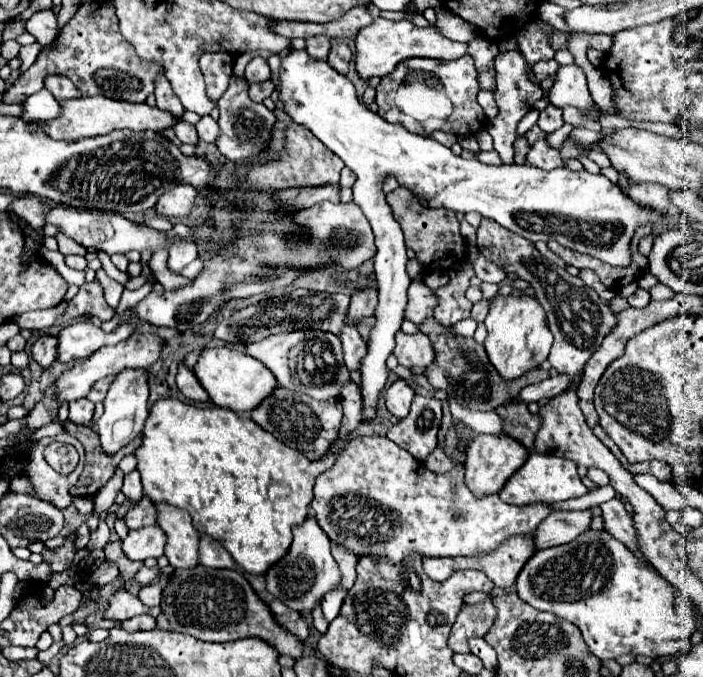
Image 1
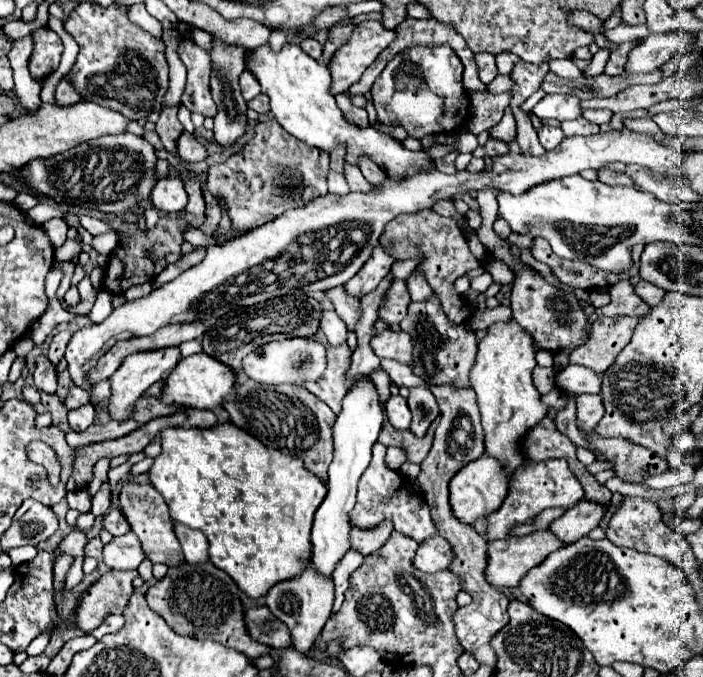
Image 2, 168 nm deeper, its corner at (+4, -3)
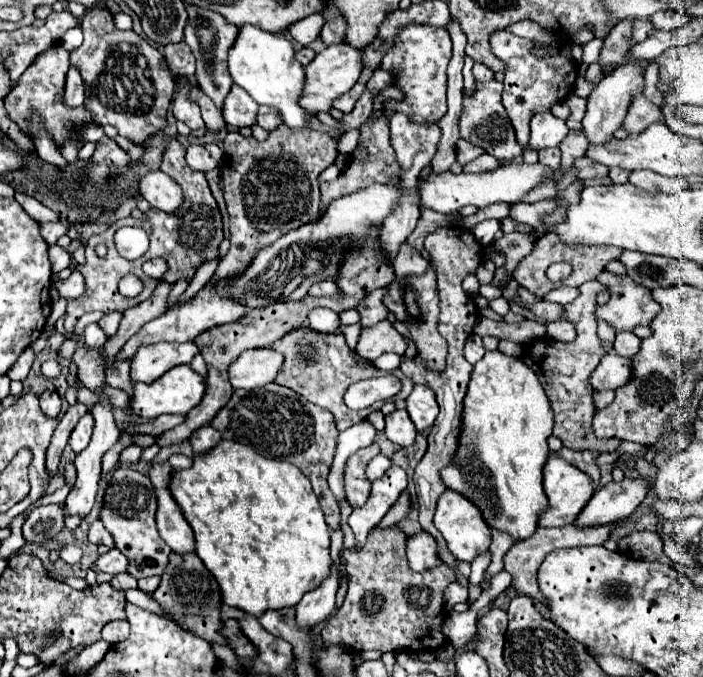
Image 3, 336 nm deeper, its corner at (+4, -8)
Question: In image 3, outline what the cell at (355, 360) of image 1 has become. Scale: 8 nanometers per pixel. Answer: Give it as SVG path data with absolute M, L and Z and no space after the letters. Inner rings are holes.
M316 307L310 311L308 319L310 319L310 327L318 333L338 333L340 329L340 317L330 309Z

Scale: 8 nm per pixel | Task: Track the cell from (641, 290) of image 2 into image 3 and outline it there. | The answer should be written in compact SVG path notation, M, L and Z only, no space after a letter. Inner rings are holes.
M604 271L598 275L598 281L610 289L610 301L606 305L598 305L596 317L606 319L616 331L622 331L622 329L632 331L636 325L648 325L652 321L652 317L656 317L656 313L660 311L660 305L654 301L652 293L628 277L616 277L616 275Z

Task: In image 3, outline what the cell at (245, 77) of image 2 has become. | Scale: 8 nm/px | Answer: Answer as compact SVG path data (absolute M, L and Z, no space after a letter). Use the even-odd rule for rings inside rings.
M232 85L226 101L224 101L224 121L232 127L252 127L256 123L256 111L258 103L238 85Z

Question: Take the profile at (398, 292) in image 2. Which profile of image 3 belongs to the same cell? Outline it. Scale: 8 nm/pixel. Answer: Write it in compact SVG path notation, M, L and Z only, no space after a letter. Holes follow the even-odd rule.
M376 289L374 293L370 293L360 305L358 305L358 313L360 313L360 323L362 327L372 327L380 321L388 319L390 309L384 303L384 295L386 289Z

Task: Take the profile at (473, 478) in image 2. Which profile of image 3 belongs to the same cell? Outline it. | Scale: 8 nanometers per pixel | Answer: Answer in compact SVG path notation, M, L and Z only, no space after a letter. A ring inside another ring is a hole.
M446 489L440 495L434 517L436 517L434 525L444 535L448 549L452 551L452 555L458 561L472 561L478 553L482 553L490 547L492 529L482 521L482 513L478 513L478 509L474 509L474 505L470 505L470 501L466 501L466 497L462 497L460 493L454 493L454 489Z

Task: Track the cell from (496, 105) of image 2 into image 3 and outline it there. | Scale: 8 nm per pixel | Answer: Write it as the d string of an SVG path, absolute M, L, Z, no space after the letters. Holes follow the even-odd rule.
M466 57L466 61L464 61L464 91L466 93L474 93L474 85L476 85L476 79L472 75L472 65L474 65L474 61L470 61L470 57Z

